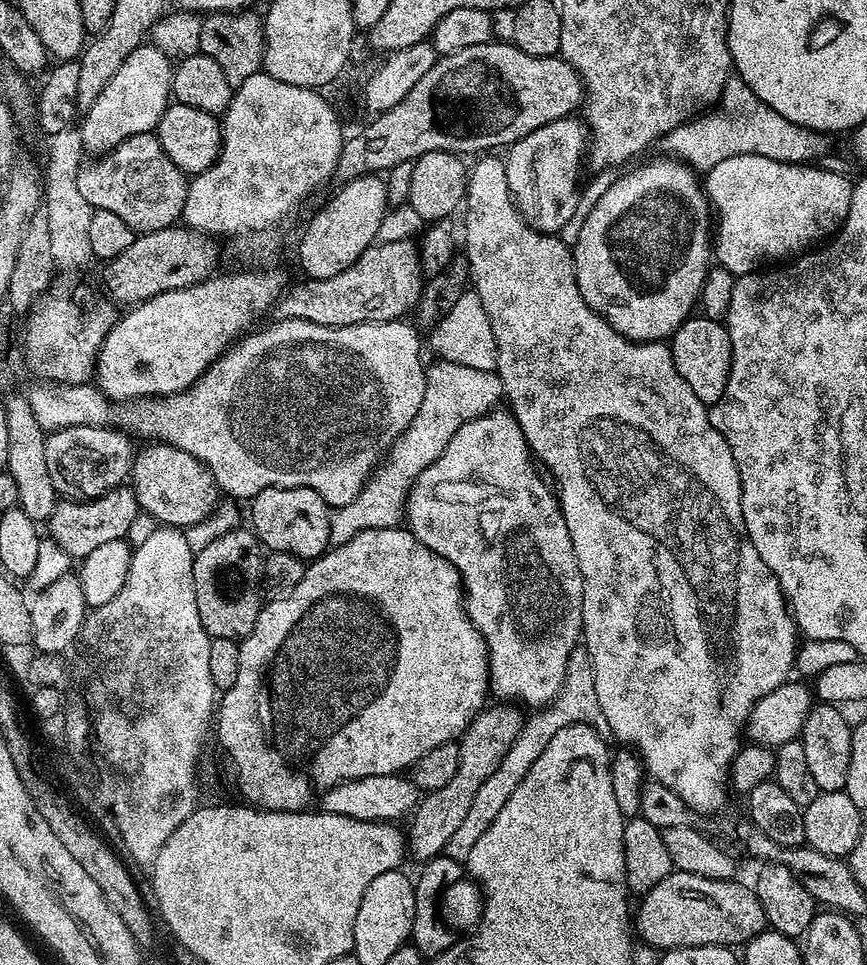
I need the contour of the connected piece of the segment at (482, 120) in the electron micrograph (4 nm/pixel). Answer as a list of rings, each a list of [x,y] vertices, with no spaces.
[[[493,42],[491,44],[483,44],[482,46],[466,46],[466,50],[458,50],[449,56],[439,57],[433,68],[428,70],[427,73],[415,83],[414,88],[410,90],[396,106],[372,118],[372,121],[370,121],[361,132],[356,132],[353,136],[349,135],[344,141],[344,149],[340,152],[334,176],[337,181],[340,179],[340,182],[347,182],[349,180],[356,180],[359,176],[380,174],[396,166],[398,163],[406,162],[407,160],[414,161],[427,152],[454,152],[457,154],[476,152],[475,154],[484,154],[489,150],[500,150],[496,148],[502,147],[501,149],[503,149],[505,146],[511,146],[514,142],[526,138],[526,134],[530,134],[550,122],[571,117],[573,113],[575,113],[572,111],[574,111],[575,108],[577,111],[577,109],[581,107],[583,98],[584,84],[581,82],[579,74],[559,55],[532,57],[530,54],[524,53],[512,42],[507,42],[507,44]]]

